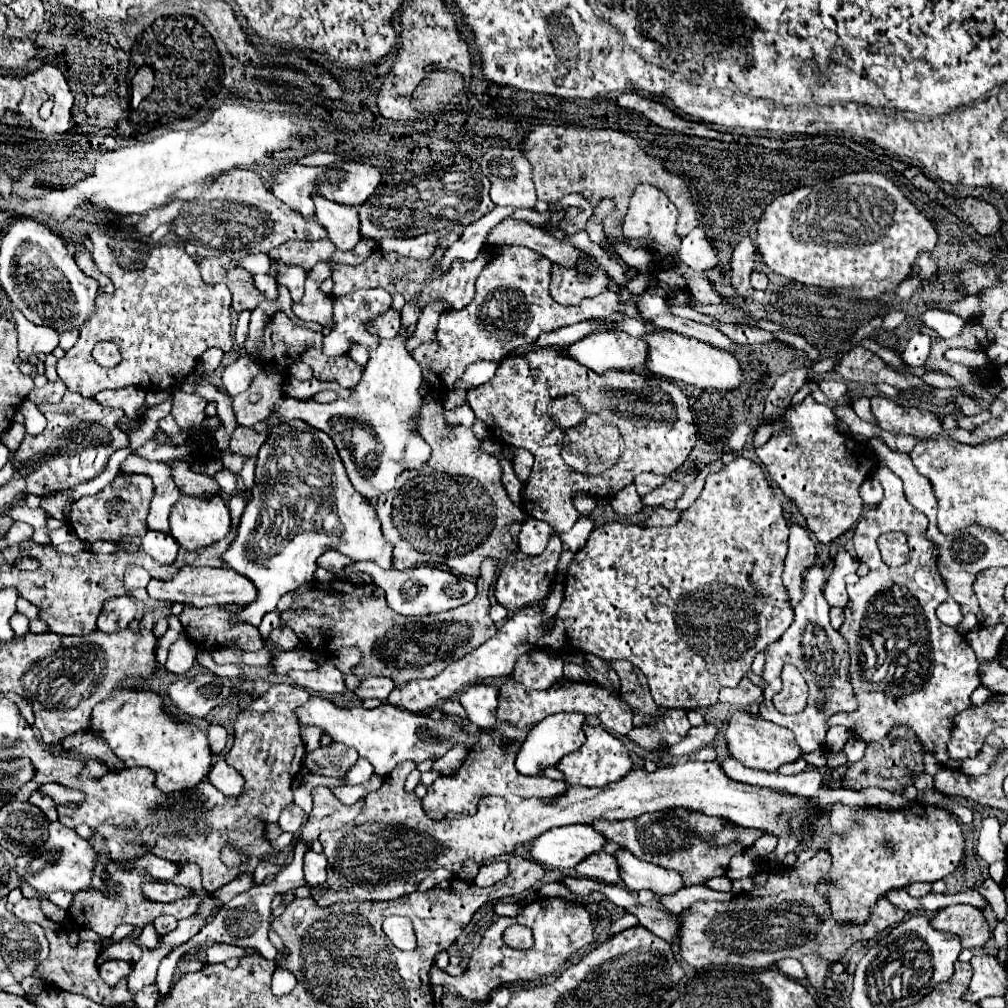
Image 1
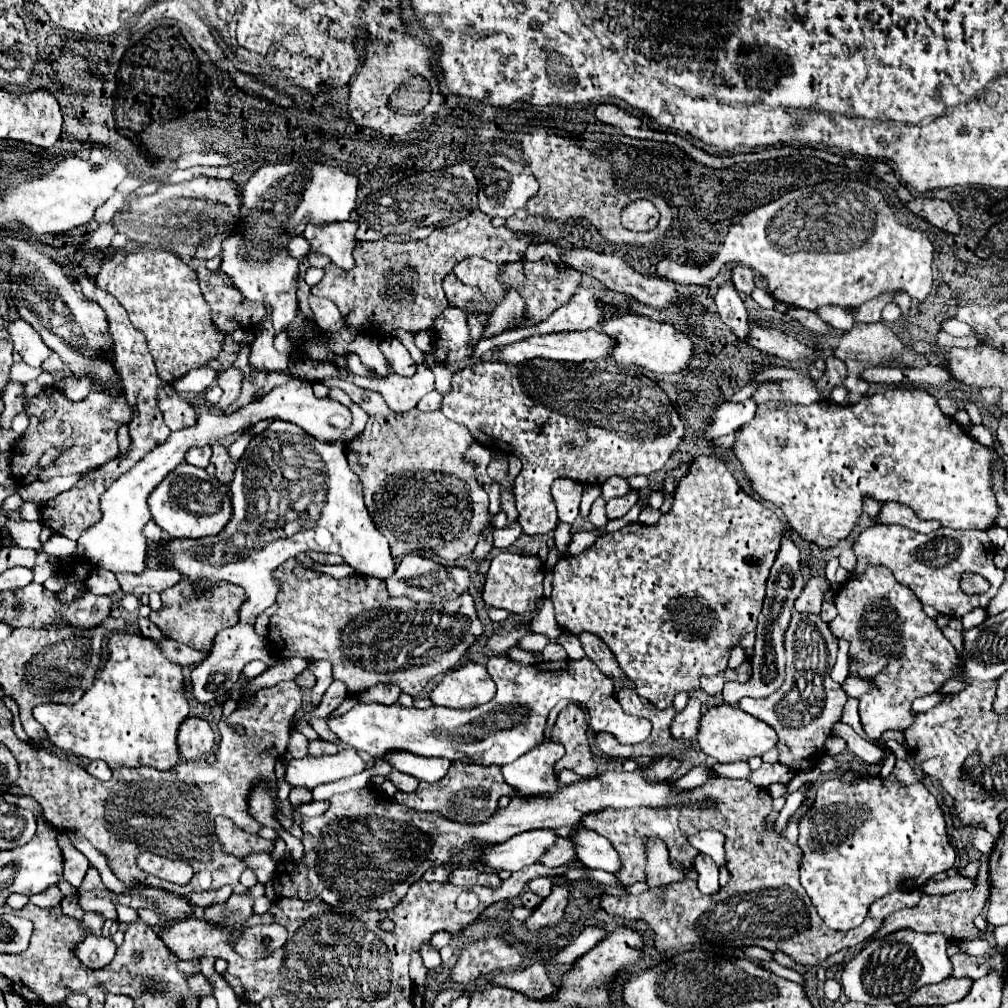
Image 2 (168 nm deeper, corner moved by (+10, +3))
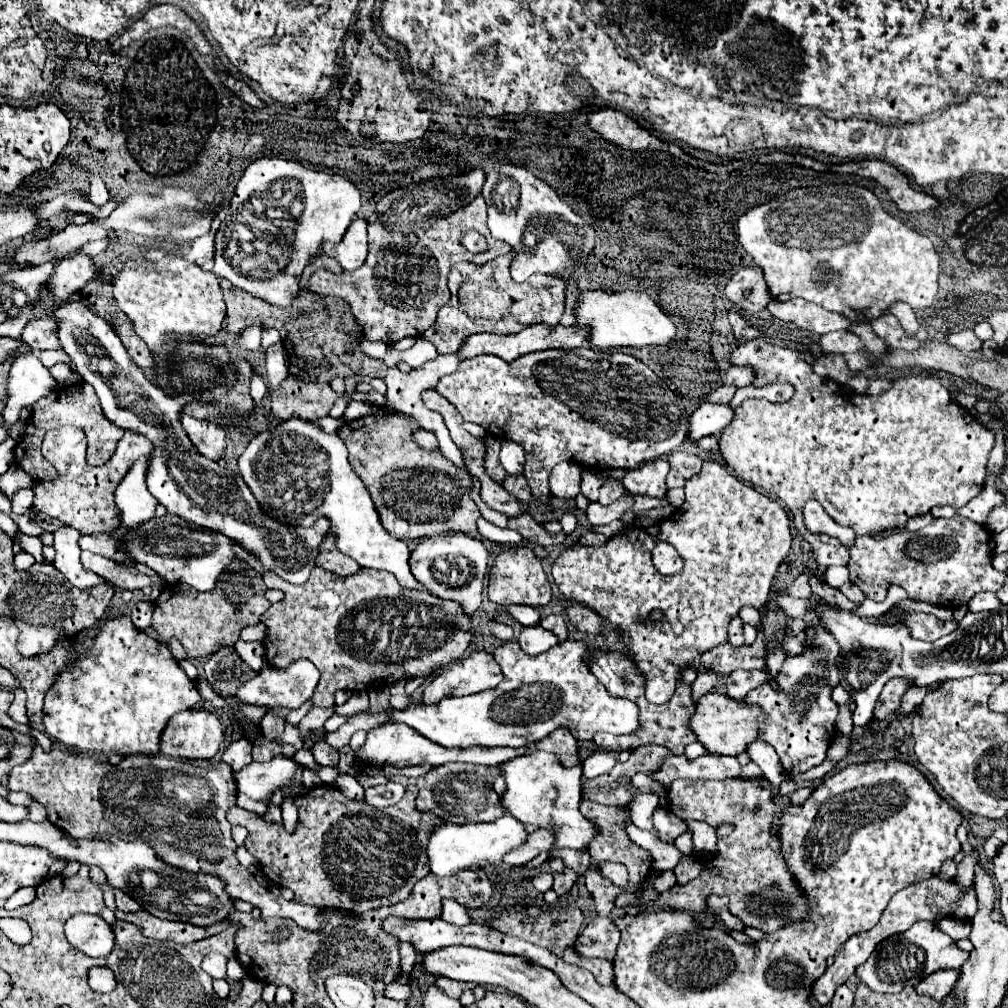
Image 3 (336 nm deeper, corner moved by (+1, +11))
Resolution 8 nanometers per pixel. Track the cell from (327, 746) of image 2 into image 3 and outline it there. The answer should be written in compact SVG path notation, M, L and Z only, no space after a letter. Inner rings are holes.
M317 742L311 748L311 752L321 766L337 766L339 764L339 752L335 748L331 748L327 742Z

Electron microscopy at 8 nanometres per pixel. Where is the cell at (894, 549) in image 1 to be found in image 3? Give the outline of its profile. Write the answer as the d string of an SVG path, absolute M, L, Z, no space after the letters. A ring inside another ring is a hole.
M963 516L961 538L943 538L943 530L943 524L933 522L927 532L923 532L923 536L929 538L903 538L903 532L897 534L901 538L895 538L895 532L885 536L857 536L855 546L849 550L851 560L847 568L851 582L857 584L865 596L875 602L883 602L887 588L891 584L899 584L911 598L933 602L945 608L967 604L971 596L983 590L997 592L1005 582L1005 572L995 570L991 564L991 534L981 524L975 524ZM959 550L967 550L967 554L953 554Z

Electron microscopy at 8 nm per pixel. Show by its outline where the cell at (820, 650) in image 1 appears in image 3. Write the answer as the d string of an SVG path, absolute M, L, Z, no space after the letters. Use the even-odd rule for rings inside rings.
M811 620L809 624L811 640L807 640L803 654L793 656L783 664L775 680L779 690L775 690L773 684L763 684L743 698L743 702L759 704L767 712L767 720L759 728L759 738L777 750L781 764L789 774L805 772L825 760L827 746L835 736L835 718L839 714L839 704L831 698L831 692L839 684L837 658L841 648L835 636L831 636L819 620Z

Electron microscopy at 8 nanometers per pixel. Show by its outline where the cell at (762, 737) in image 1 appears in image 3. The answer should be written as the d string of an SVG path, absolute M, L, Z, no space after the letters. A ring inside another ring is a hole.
M705 694L697 702L695 716L691 718L691 730L697 734L697 740L711 752L723 756L737 756L747 750L749 744L759 740L759 724L765 720L763 712L751 704L731 700L727 694Z

